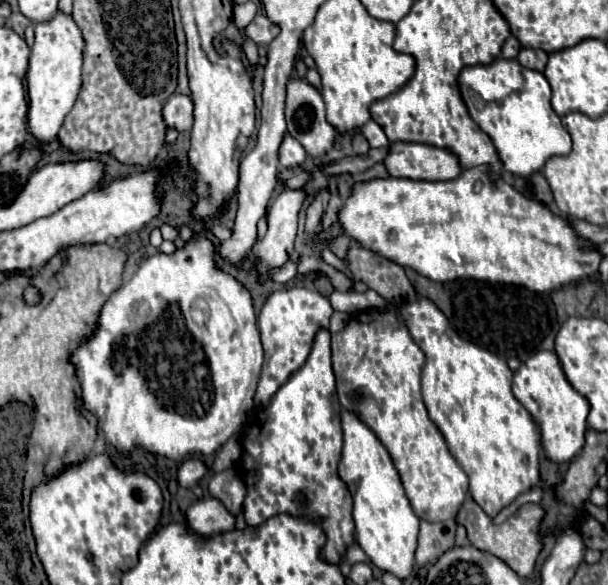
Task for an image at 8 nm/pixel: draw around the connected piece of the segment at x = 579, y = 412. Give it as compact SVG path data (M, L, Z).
M539 351L523 361L513 377L513 395L531 413L539 427L543 455L553 463L573 459L585 445L589 401L567 381L555 351Z

